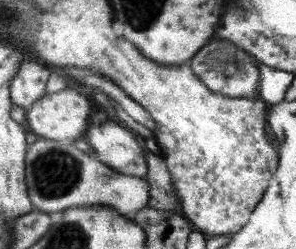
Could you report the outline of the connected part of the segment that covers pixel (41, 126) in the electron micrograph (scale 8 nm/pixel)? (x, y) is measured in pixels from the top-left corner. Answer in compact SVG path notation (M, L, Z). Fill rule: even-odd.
M65 88L57 93L45 94L42 99L35 101L29 111L26 112L27 130L35 133L43 139L53 141L71 141L84 136L85 129L90 125L90 117L93 108L87 99L86 92L78 92L71 88Z

